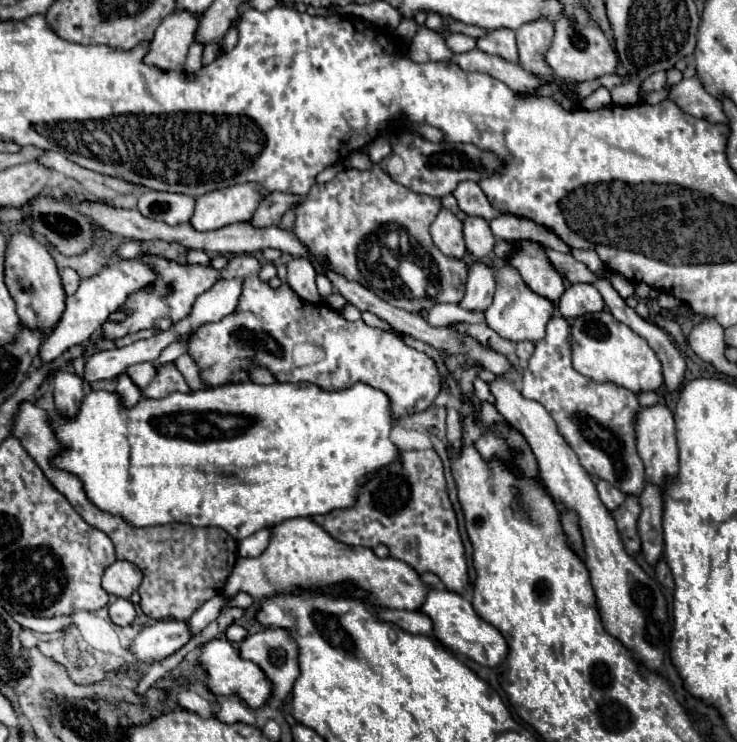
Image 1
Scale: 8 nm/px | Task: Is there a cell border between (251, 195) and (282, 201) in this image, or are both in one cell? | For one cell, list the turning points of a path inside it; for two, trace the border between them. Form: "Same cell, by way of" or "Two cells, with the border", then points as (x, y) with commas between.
Two cells, with the border (250, 220), (252, 218), (252, 215), (254, 214), (254, 211), (256, 211), (256, 209), (261, 205), (265, 193)

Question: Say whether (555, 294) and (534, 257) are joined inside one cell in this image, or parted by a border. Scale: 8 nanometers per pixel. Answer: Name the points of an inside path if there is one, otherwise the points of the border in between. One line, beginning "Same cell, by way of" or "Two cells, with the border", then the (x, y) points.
Same cell, by way of (552, 274)

